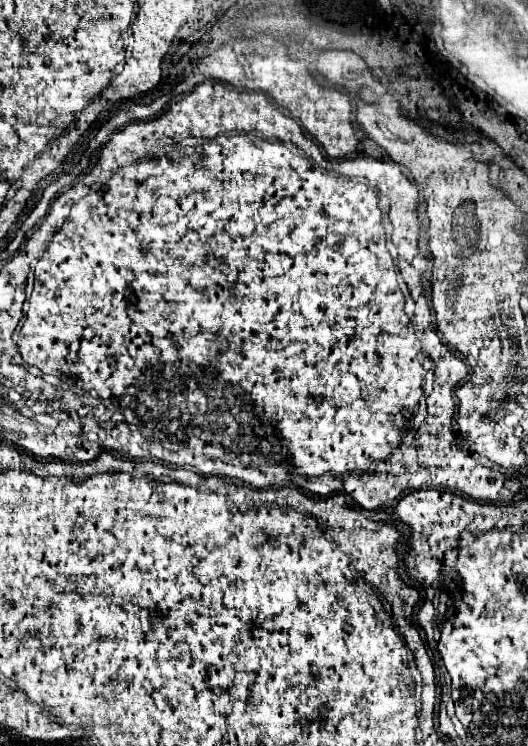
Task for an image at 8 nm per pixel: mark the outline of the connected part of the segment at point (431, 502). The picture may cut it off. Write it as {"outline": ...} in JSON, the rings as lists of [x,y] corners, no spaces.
{"outline":[[[439,490],[411,492],[397,504],[395,518],[413,528],[413,536],[409,536],[411,550],[403,558],[413,578],[421,580],[425,586],[431,586],[431,578],[437,578],[439,570],[443,568],[445,552],[455,550],[459,546],[463,532],[467,530],[477,532],[477,524],[475,524],[477,518],[469,518],[467,512],[477,512],[477,501],[458,496],[453,492],[439,492]]]}

